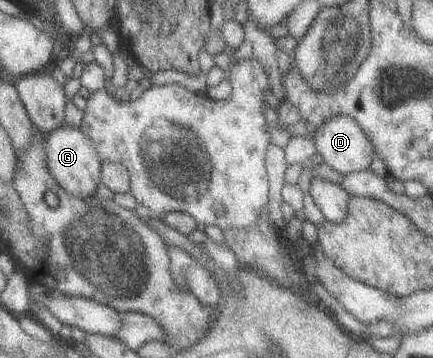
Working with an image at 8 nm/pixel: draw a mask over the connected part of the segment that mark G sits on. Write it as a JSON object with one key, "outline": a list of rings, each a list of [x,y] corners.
{"outline":[[[66,124],[46,135],[46,142],[44,142],[46,171],[70,198],[85,200],[85,198],[95,194],[95,189],[100,185],[101,163],[96,151],[94,151],[94,146],[91,144],[90,140],[80,131],[80,128],[72,128]]]}

